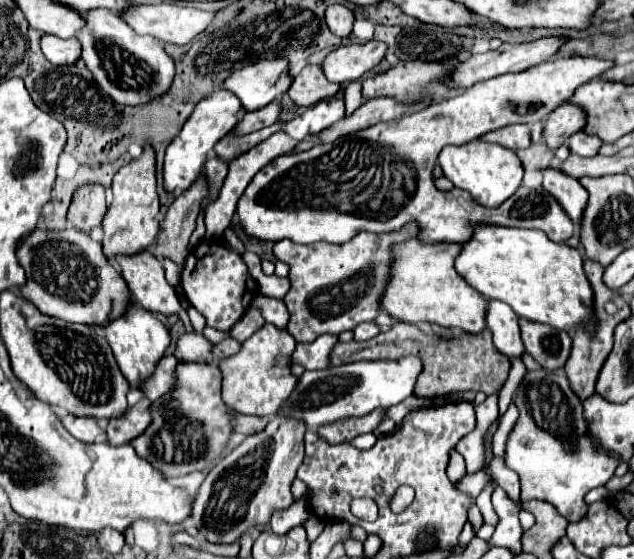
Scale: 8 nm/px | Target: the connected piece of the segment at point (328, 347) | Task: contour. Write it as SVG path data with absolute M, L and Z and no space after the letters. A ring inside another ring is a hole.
M323 334L311 344L297 344L293 352L293 362L301 362L307 370L325 370L329 368L329 356L333 346L337 344L337 336Z

